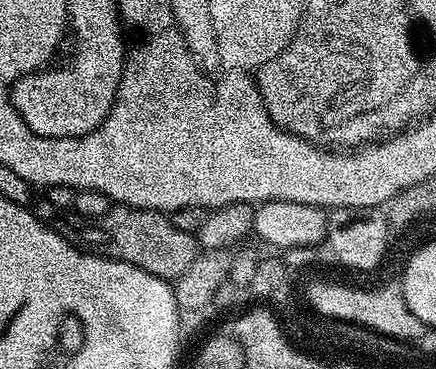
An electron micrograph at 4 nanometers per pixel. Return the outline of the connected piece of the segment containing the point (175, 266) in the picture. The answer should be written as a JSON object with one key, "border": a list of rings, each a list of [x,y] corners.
{"border":[[[46,200],[38,202],[34,206],[36,217],[45,222],[51,230],[58,232],[58,236],[62,236],[72,246],[89,252],[95,251],[103,257],[119,262],[134,264],[134,268],[142,268],[142,272],[150,272],[150,276],[158,276],[165,280],[180,278],[198,256],[197,235],[174,228],[167,213],[116,204],[110,212],[106,212],[106,216],[95,219],[84,218],[62,208],[54,208],[54,204]]]}

